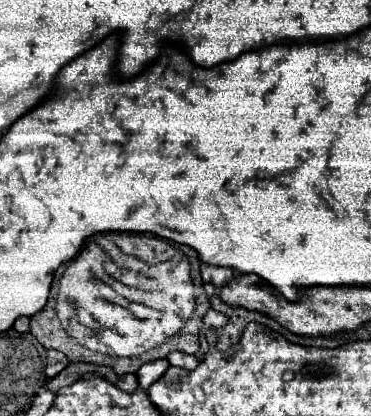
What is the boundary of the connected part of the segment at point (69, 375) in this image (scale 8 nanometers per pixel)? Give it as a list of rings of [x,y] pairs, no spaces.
[[[70,363],[62,373],[58,373],[56,377],[52,377],[52,379],[46,383],[46,387],[48,387],[50,391],[56,393],[58,389],[62,389],[62,387],[74,383],[76,379],[84,377],[88,371],[94,371],[94,365],[86,365],[86,363]]]

